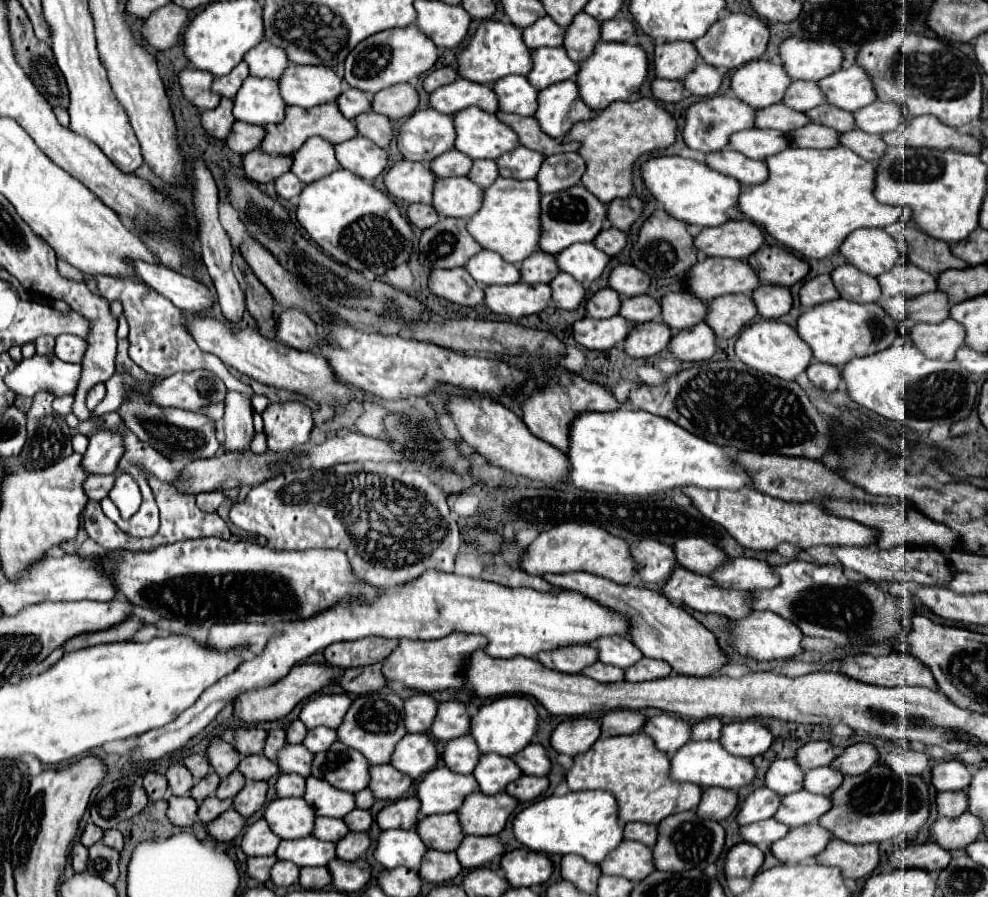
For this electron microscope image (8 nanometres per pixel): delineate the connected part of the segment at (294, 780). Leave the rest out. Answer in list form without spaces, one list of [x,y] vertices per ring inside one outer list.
[[[279,775],[277,781],[277,797],[301,797],[305,795],[305,779],[301,775]]]

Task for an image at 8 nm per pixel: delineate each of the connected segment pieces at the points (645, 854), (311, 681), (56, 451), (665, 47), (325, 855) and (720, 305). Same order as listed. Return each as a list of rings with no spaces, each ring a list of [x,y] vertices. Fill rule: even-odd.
[[[623,841],[603,863],[599,865],[603,875],[621,875],[631,881],[643,881],[655,871],[653,851],[639,841]]]
[[[307,663],[297,665],[279,683],[275,683],[275,685],[263,689],[263,691],[249,691],[247,695],[241,695],[235,701],[233,715],[243,723],[263,723],[263,721],[283,719],[293,711],[293,707],[299,701],[303,701],[303,699],[311,697],[313,693],[321,691],[325,685],[329,685],[341,673],[343,673],[343,669],[335,669],[335,667],[329,667],[329,665],[307,665]]]
[[[47,389],[35,393],[33,405],[27,413],[27,443],[21,451],[21,455],[17,457],[17,461],[21,461],[27,469],[49,467],[49,465],[53,465],[53,463],[57,463],[57,461],[61,461],[73,453],[73,447],[71,447],[73,431],[67,427],[65,417],[61,417],[59,413],[53,411],[53,407],[51,407],[53,399],[55,399],[55,395]]]
[[[663,43],[655,47],[655,75],[663,79],[685,79],[701,55],[693,43]]]
[[[305,837],[295,841],[281,841],[277,853],[279,859],[287,859],[297,863],[299,867],[313,867],[313,865],[329,865],[337,853],[335,843],[321,841],[317,837]]]
[[[741,293],[739,295],[721,295],[721,297],[713,299],[709,303],[709,307],[711,307],[711,311],[707,315],[707,325],[713,327],[713,331],[719,339],[735,337],[745,325],[749,325],[757,317],[757,307],[755,307],[755,301],[751,295],[741,295]]]

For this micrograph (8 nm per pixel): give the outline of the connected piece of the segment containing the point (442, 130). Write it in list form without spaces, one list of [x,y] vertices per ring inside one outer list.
[[[435,109],[415,111],[401,127],[397,147],[405,159],[431,163],[435,157],[451,151],[455,145],[455,125],[451,115]]]

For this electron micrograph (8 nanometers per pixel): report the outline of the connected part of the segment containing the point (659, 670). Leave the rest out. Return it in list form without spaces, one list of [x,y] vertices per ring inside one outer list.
[[[643,657],[639,663],[625,669],[625,681],[651,681],[659,677],[667,677],[671,667],[665,661],[655,661]]]

